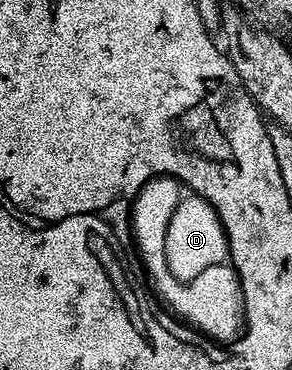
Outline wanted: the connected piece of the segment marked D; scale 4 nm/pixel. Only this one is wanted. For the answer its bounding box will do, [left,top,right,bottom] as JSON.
[161,183,229,286]

